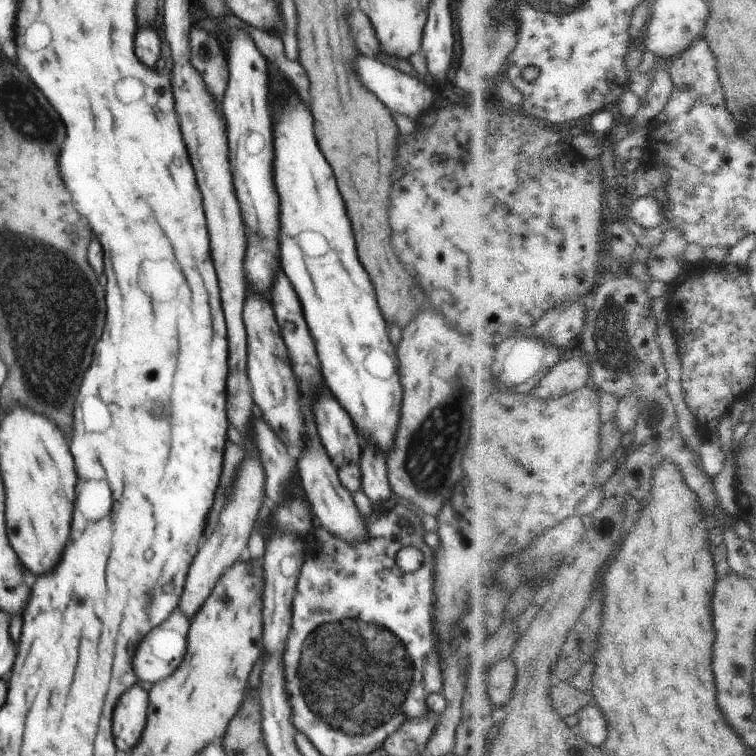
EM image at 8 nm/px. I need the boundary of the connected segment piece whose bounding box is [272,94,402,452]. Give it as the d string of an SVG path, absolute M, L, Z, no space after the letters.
M290 94L274 106L274 184L280 196L280 250L282 270L290 278L302 310L316 340L316 350L322 362L326 386L338 398L342 408L354 420L358 432L374 442L380 450L388 452L396 432L398 410L400 410L400 380L398 380L398 358L386 332L386 324L376 306L372 282L358 262L354 234L346 216L346 206L336 188L336 180L328 162L324 160L318 142L314 138L314 120L296 94Z

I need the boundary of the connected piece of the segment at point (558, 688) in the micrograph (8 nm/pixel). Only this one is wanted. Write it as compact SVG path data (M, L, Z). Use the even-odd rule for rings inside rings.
M553 680L551 688L552 704L555 706L555 710L561 714L562 719L574 716L574 714L578 716L585 706L596 703L592 692L584 694L580 691L572 682Z

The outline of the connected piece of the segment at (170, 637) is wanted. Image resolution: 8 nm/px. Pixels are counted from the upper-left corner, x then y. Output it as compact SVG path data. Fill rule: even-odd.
M176 609L158 628L154 628L144 642L140 642L134 660L132 660L132 668L138 680L148 680L150 684L159 682L168 678L180 666L182 658L186 654L187 634L189 633L190 621Z

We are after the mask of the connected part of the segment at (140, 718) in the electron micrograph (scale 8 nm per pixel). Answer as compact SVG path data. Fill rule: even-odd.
M134 684L128 692L124 692L114 708L112 724L114 724L114 740L118 750L128 752L140 740L146 726L149 696L144 688Z

